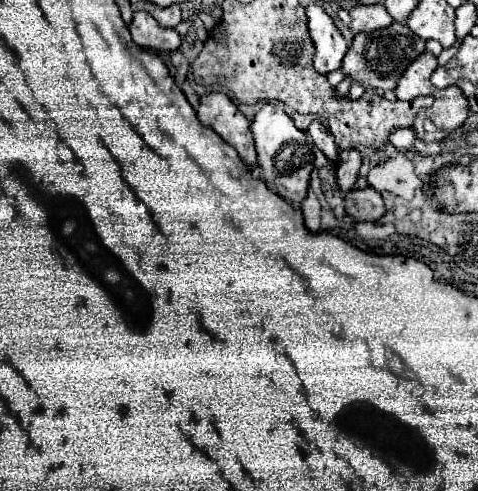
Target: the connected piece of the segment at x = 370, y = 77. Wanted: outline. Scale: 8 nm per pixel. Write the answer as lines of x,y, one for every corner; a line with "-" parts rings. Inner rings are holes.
393,23
375,33
357,33
349,53
343,59
345,73
361,83
363,87
373,87
377,91
395,89
403,71
425,51
425,41
417,37
405,23

